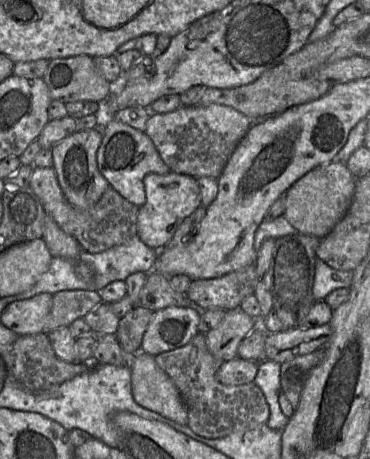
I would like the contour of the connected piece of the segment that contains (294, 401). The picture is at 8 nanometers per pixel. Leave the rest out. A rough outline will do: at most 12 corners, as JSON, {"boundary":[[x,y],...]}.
{"boundary":[[325,348],[281,364],[281,391],[294,409]]}

